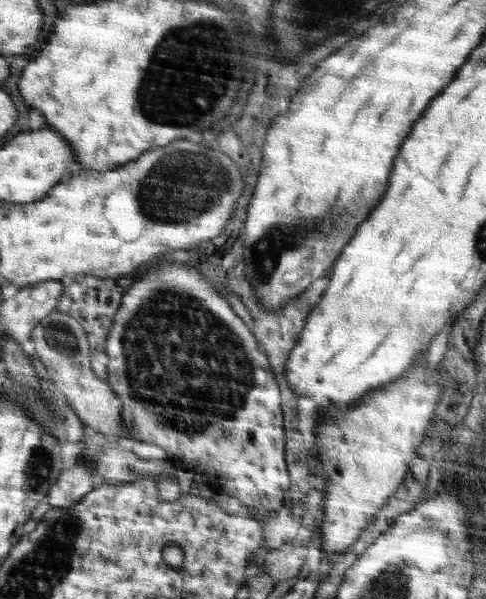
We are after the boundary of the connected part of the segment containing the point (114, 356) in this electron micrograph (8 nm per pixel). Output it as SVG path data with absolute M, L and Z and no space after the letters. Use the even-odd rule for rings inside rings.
M177 263L161 265L161 269L151 269L139 277L131 289L121 299L119 311L115 313L113 327L109 331L105 353L108 353L109 387L122 403L122 419L127 428L127 437L132 441L143 441L159 445L166 451L166 459L174 463L179 470L205 471L205 465L213 471L219 471L227 479L227 491L233 491L231 497L239 499L247 512L258 518L265 518L284 505L285 494L290 487L290 475L284 461L284 416L281 409L281 392L268 358L260 352L254 334L249 331L243 320L235 314L225 297L221 297L203 273L193 271L193 267L183 267Z

